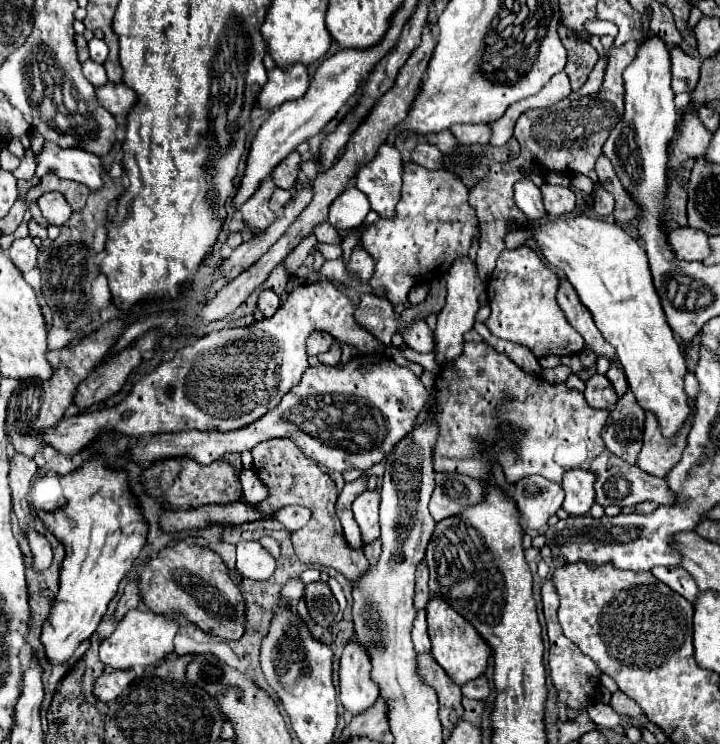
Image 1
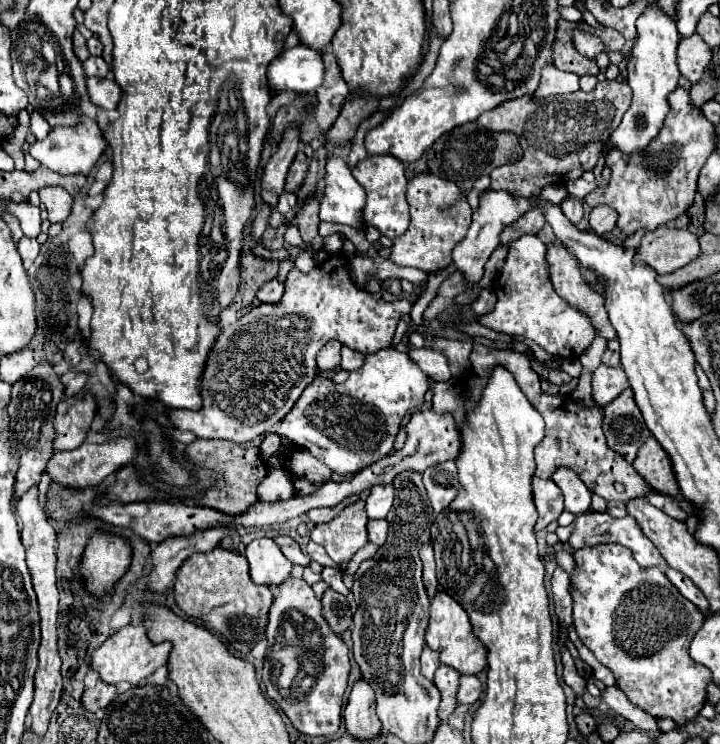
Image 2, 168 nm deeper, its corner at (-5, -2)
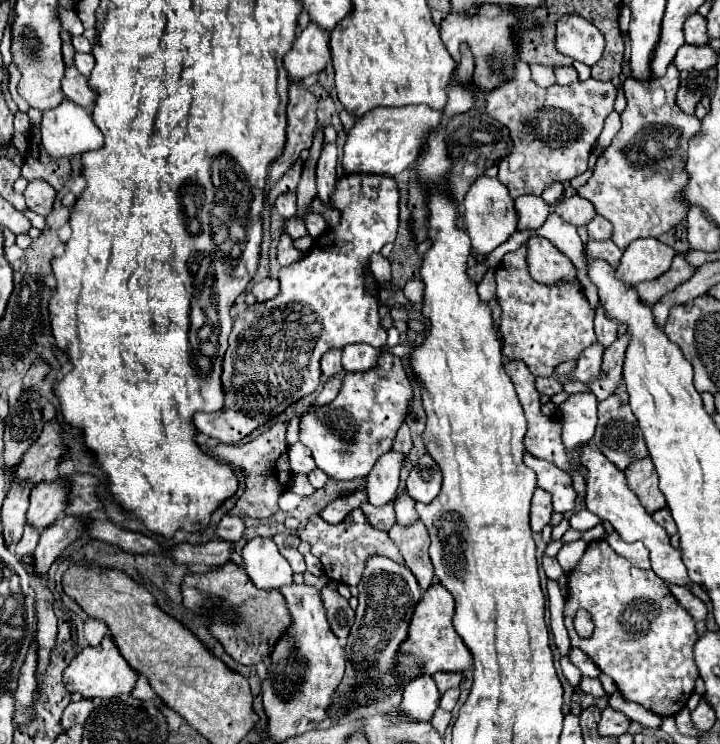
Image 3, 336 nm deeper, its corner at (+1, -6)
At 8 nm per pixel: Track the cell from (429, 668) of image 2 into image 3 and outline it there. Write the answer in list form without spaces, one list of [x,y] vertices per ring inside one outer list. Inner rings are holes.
[[[418,676],[404,688],[400,712],[414,722],[428,722],[434,716],[438,702],[440,692],[432,676]]]

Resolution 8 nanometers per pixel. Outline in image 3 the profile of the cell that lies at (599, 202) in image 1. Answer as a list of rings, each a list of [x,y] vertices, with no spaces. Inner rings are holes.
[[[596,216],[590,224],[588,224],[588,236],[594,238],[594,240],[608,240],[612,236],[612,224],[602,218],[602,216]]]

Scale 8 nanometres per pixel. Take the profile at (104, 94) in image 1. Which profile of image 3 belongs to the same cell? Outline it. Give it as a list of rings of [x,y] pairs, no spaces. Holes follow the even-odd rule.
[[[74,66],[66,68],[66,76],[62,78],[62,92],[68,100],[72,100],[84,108],[92,106],[92,102],[94,102],[94,90],[88,88],[86,78]]]

